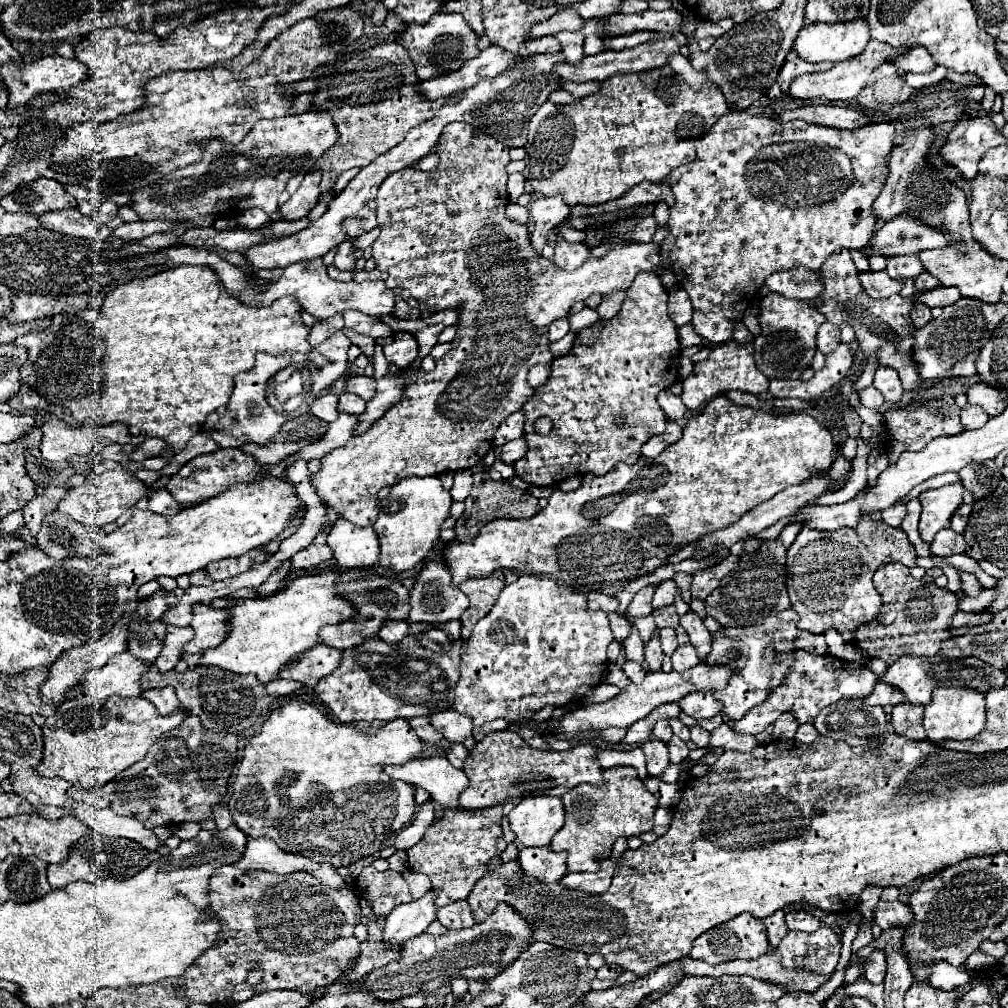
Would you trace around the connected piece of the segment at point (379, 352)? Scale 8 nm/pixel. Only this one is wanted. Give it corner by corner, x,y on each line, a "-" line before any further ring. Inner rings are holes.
375,345
375,357
373,357
373,367
375,367
375,373
373,377
375,379
381,379
385,373
387,373
387,359
383,355
383,347
381,345

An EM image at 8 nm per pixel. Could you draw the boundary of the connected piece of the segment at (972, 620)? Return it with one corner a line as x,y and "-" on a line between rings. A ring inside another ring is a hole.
957,611
949,623
951,635
965,635
971,627
991,621
991,613
963,613

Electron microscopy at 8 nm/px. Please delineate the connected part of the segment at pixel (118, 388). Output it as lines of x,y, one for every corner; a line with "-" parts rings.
179,265
167,271
161,271
153,277
147,279
133,279
125,285
119,285
111,291
105,293
103,297
103,305
101,311
93,309
93,305
89,305
83,311
67,311
61,315
53,317
51,327
47,327
41,333
27,333
21,335
15,345
23,345
29,349
29,359
27,363
21,367
21,383
27,383
31,389
35,389
41,397
45,397
49,403
53,405
65,405
67,409
71,409
73,417
83,423
83,425
91,425
91,427
101,427
101,425
109,425
115,421
127,423
131,433
147,433
149,437
159,437
163,441
167,441
167,445
171,447
173,453
179,453
185,449
185,445
189,443
191,435
197,433
201,429
201,423
205,421
205,417
209,413
213,413
215,409
227,405
231,393
233,393
233,379
239,371
249,371
255,363
255,355
259,351
267,351
271,355
279,355
285,351
309,351
309,327
301,321
301,307
297,303
297,299
277,299
270,306
266,307
249,307
245,303
241,303
237,297
229,295
223,281
217,277
217,273
211,267
195,267
195,265

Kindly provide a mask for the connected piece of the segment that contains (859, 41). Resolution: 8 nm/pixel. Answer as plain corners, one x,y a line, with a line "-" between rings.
863,17
843,23
805,25
795,39
795,51
811,63
839,63
863,53
869,43
869,25

